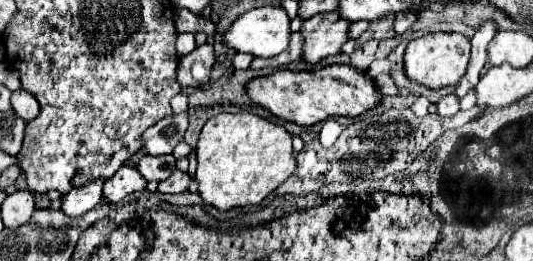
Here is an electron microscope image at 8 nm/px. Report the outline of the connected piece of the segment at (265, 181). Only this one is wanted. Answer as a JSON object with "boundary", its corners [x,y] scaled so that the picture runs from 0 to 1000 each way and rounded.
{"boundary":[[[415,433],[392,456],[377,494],[366,579],[373,617],[366,663],[373,739],[388,785],[415,808],[452,785],[486,785],[553,655],[553,594],[538,494],[475,433]]]}

